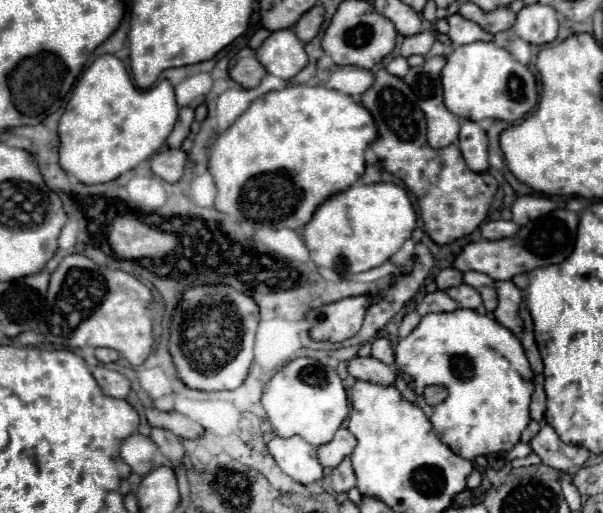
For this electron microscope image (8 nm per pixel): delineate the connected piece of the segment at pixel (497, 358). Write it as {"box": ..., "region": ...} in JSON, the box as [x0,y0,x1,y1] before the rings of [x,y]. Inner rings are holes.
{"box":[395,308,533,460],"region":[[[467,308],[457,312],[439,312],[423,316],[419,326],[395,346],[395,366],[399,374],[407,374],[415,384],[415,394],[419,396],[419,408],[431,420],[437,436],[455,454],[471,460],[475,456],[503,454],[509,452],[521,438],[521,432],[529,424],[529,402],[533,394],[533,370],[527,362],[523,346],[519,340],[493,320],[489,314],[479,314]],[[429,384],[445,386],[449,396],[439,406],[429,406],[423,400],[423,390]]]}

